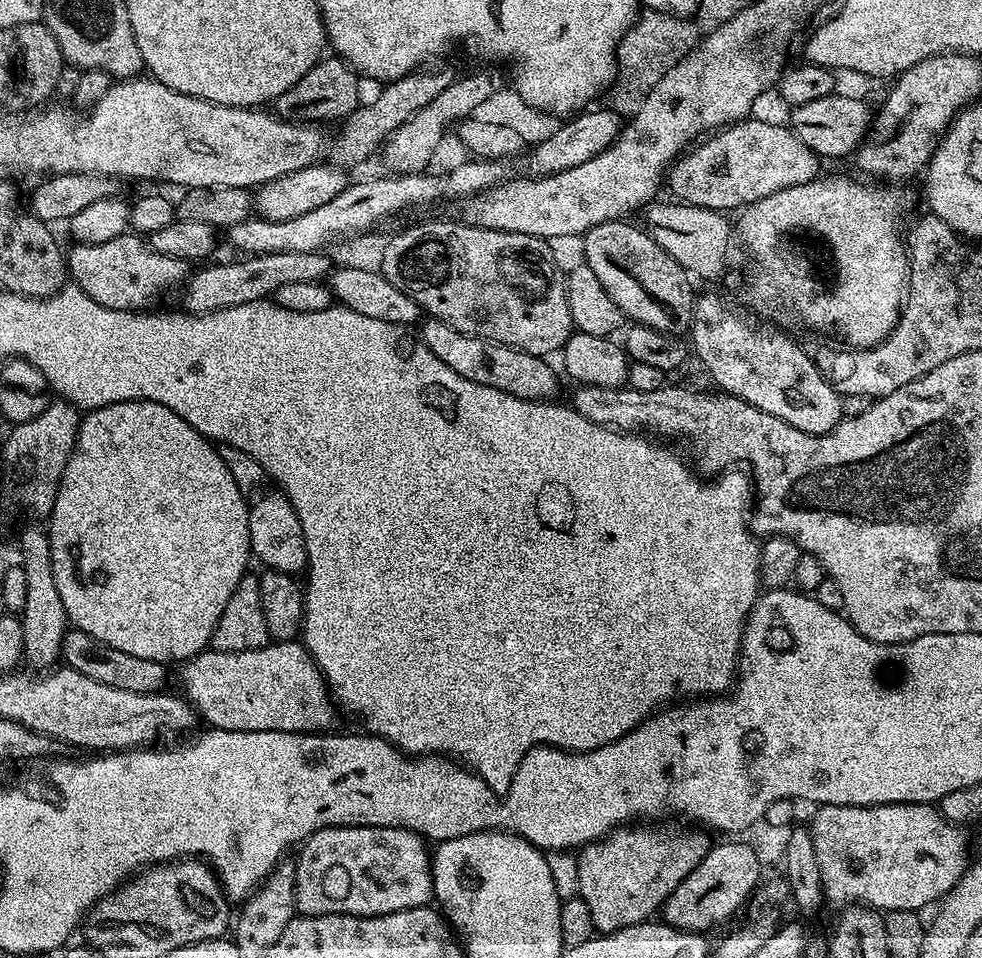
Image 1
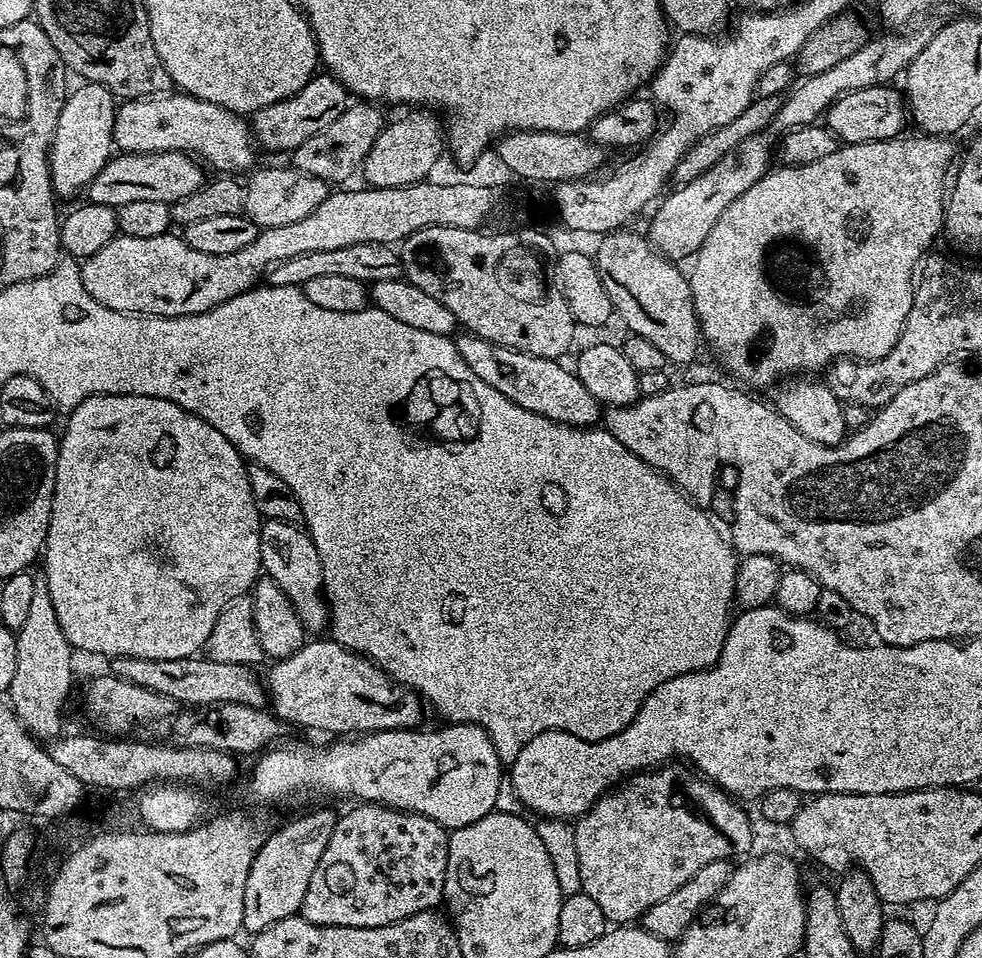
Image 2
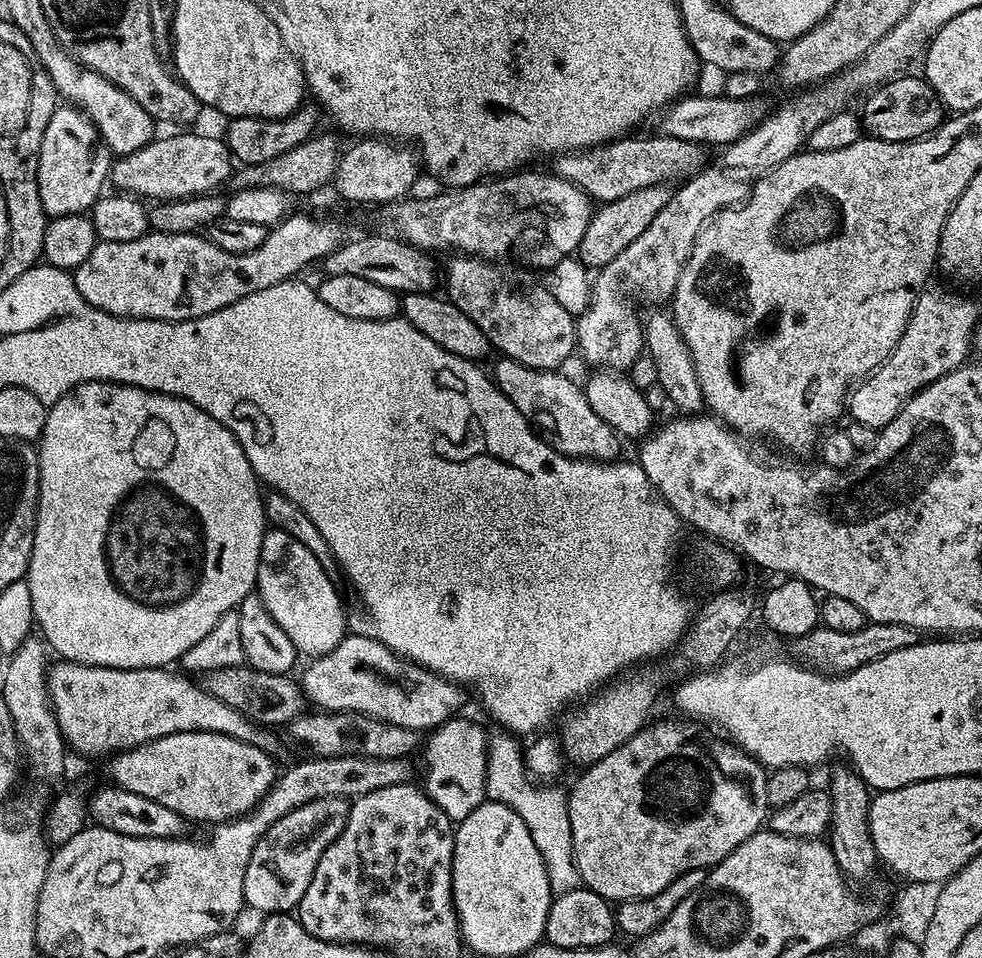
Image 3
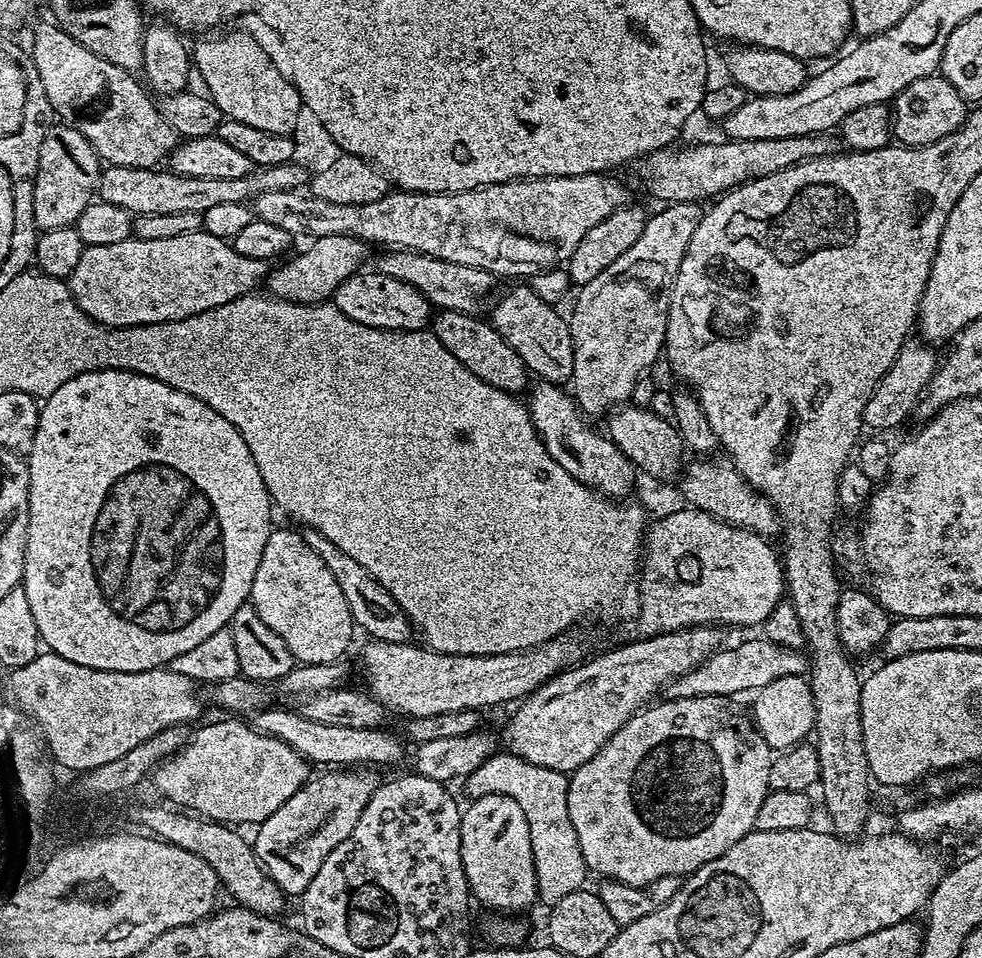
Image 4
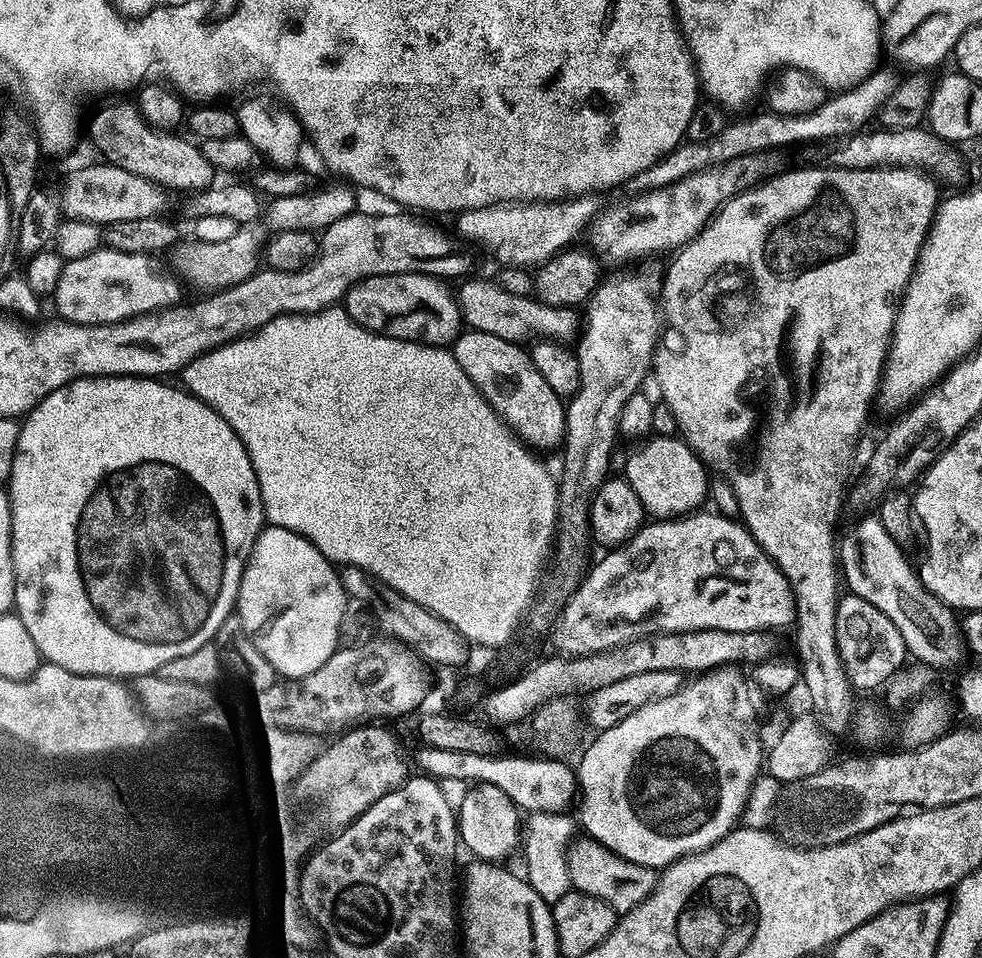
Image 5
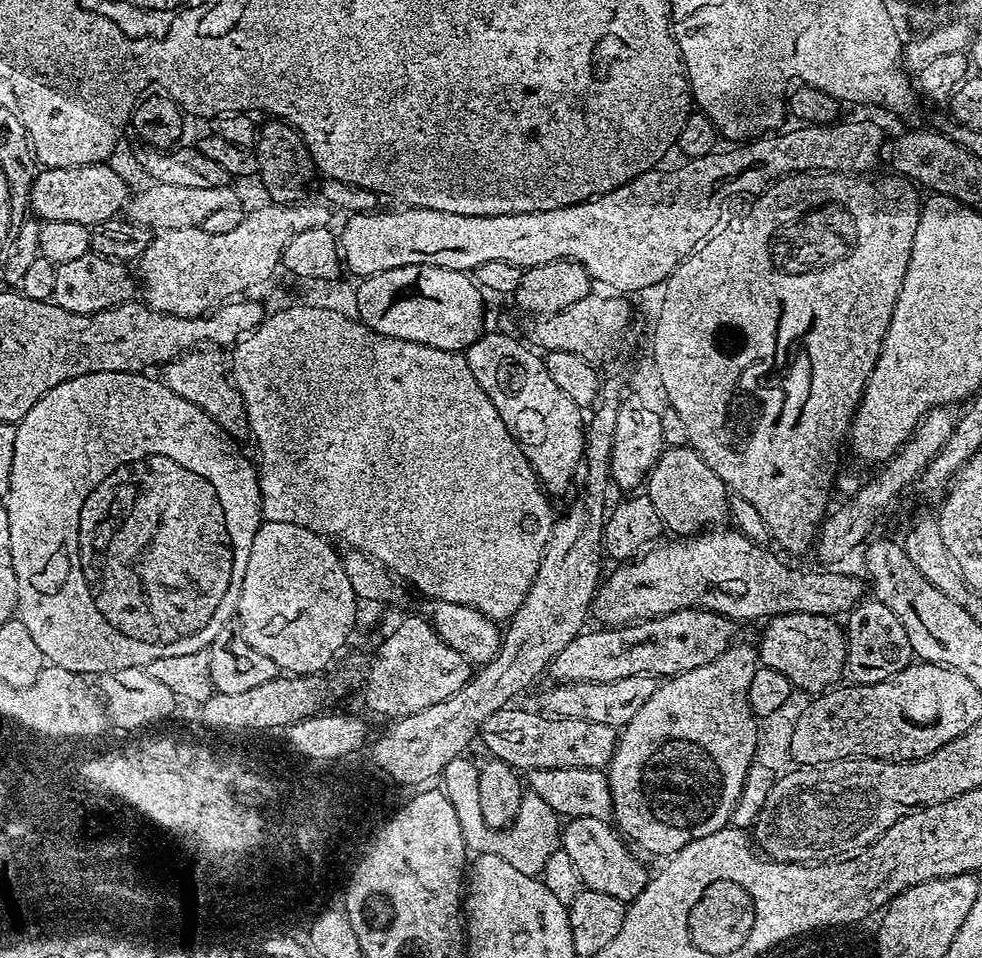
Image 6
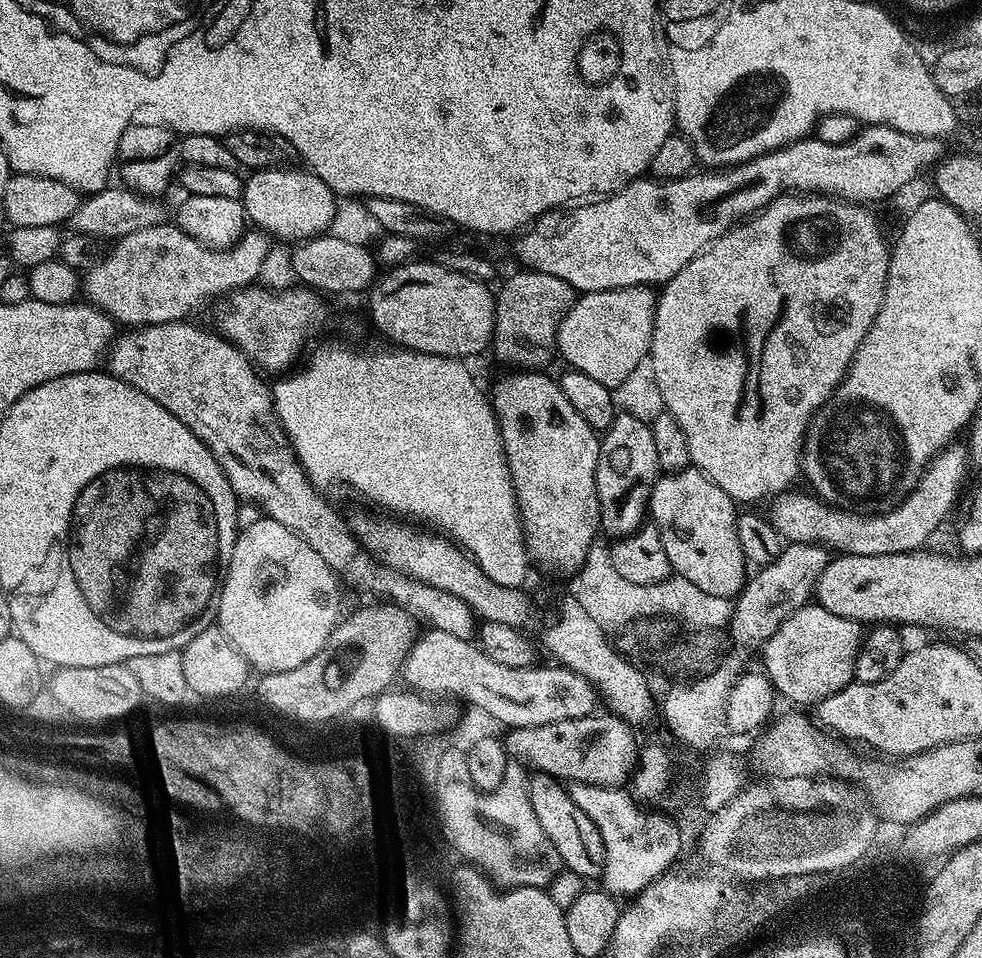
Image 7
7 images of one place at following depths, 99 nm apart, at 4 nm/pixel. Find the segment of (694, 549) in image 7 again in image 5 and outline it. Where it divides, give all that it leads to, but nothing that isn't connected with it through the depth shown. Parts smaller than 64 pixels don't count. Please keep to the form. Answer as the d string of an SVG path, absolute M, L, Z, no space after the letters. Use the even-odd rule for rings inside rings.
M653 435L651 438L645 439L643 442L645 444L640 444L637 446L636 449L633 450L632 453L628 456L628 461L624 464L624 472L622 472L623 479L628 481L628 485L632 487L634 490L634 494L638 494L638 498L640 501L644 504L644 511L645 513L651 514L652 512L654 515L653 517L656 518L671 518L671 517L682 517L686 516L689 513L694 513L701 507L700 504L703 502L704 499L708 496L708 476L710 477L709 469L706 467L703 460L700 459L699 456L696 455L695 452L692 451L692 447L690 447L687 442L685 442L683 439L677 438L676 436L657 436Z

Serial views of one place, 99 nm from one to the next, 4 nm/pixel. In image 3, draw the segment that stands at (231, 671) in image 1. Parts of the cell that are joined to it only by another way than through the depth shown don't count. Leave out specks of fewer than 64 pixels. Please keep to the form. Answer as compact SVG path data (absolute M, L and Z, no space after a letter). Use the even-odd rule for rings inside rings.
M345 635L344 640L338 642L338 646L334 646L334 650L330 650L324 656L315 657L309 664L312 665L305 670L304 680L302 679L304 694L309 705L325 712L357 712L424 734L453 719L459 713L456 711L464 704L464 696L460 693L463 692L461 685L446 676L439 676L429 668L405 660L372 636Z

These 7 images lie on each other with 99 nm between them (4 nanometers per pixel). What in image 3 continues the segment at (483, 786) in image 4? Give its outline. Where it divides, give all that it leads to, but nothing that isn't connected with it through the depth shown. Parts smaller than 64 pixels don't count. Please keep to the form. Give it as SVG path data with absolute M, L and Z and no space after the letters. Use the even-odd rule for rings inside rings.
M500 730L488 740L487 772L484 779L485 797L500 805L510 806L527 824L530 836L542 856L571 856L573 854L573 830L570 828L567 793L554 786L540 786L533 782L524 762L524 750L517 737Z

